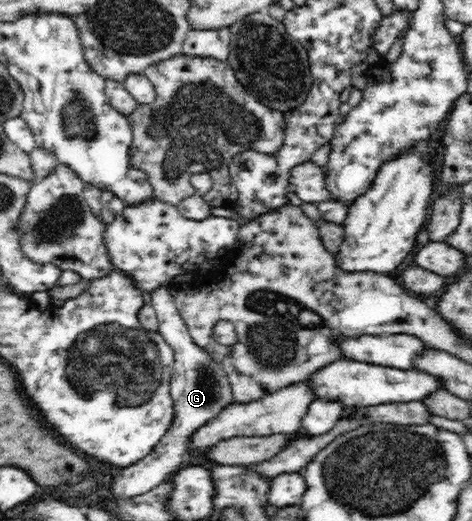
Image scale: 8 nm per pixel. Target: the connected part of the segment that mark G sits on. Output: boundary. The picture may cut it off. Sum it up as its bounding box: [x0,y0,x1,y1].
[112,284,236,499]

